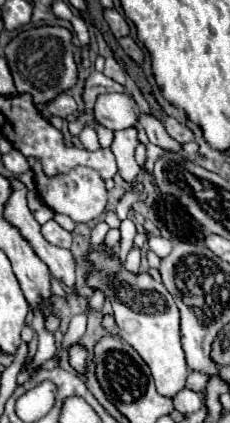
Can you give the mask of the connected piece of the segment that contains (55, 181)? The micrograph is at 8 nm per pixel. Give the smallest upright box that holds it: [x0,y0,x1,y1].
[30,159,106,223]

